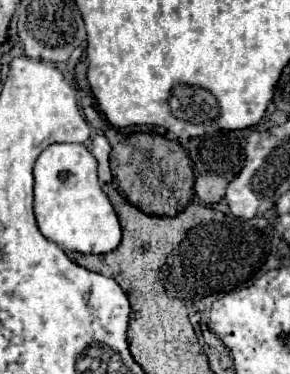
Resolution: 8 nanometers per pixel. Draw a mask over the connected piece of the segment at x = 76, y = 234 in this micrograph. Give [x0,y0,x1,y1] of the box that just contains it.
[34,143,122,253]

